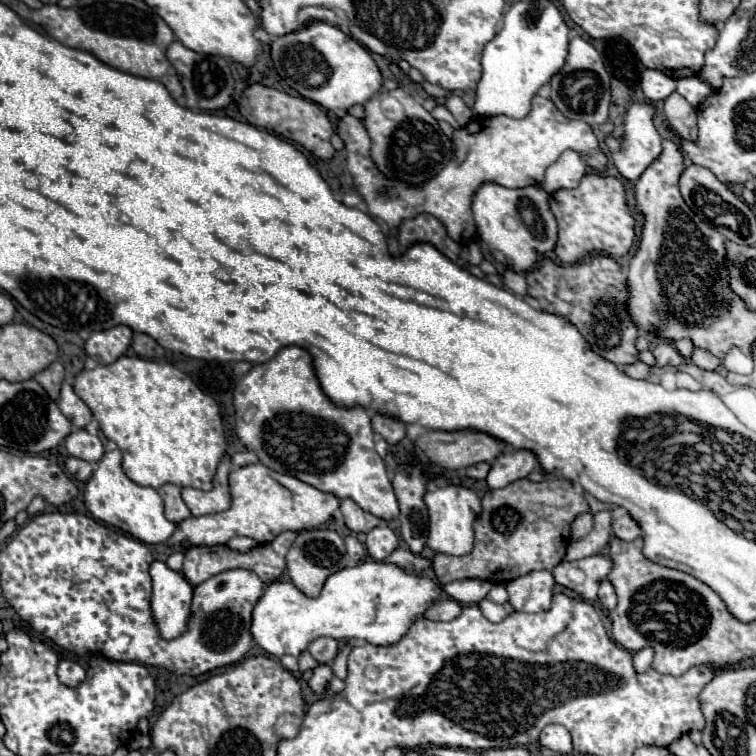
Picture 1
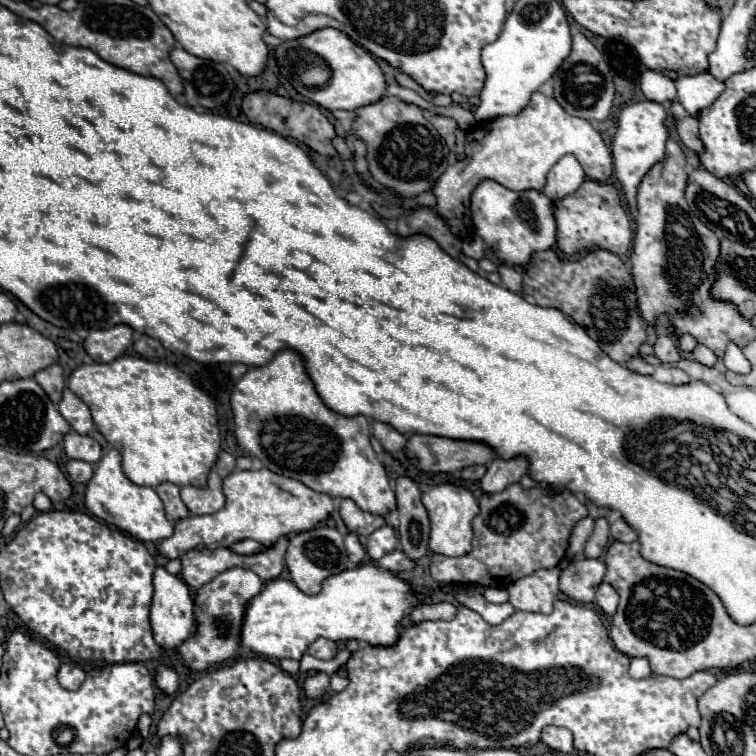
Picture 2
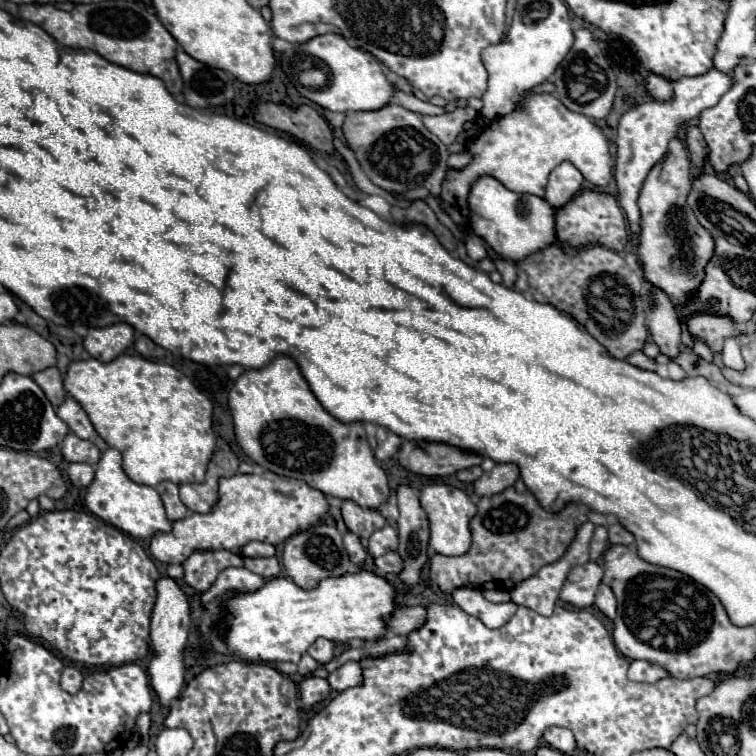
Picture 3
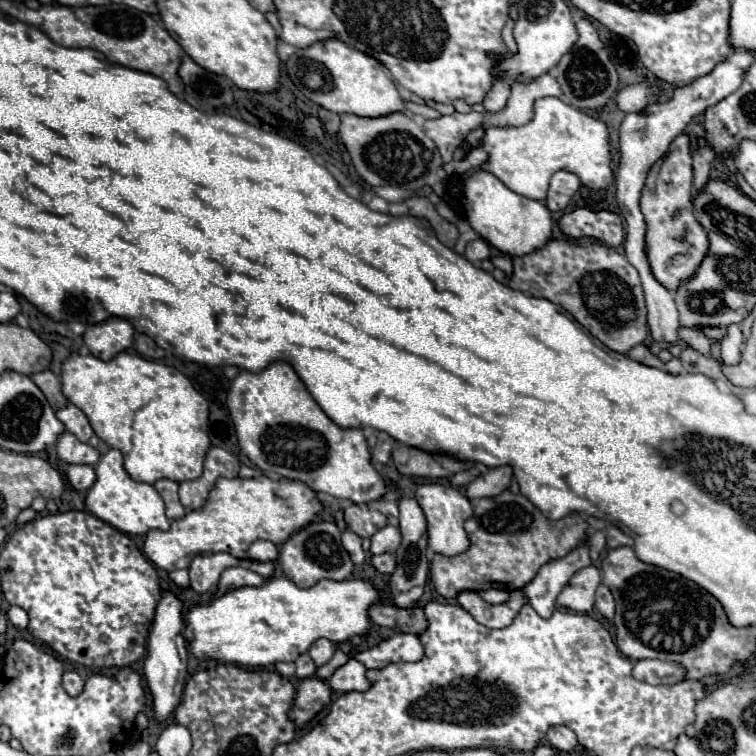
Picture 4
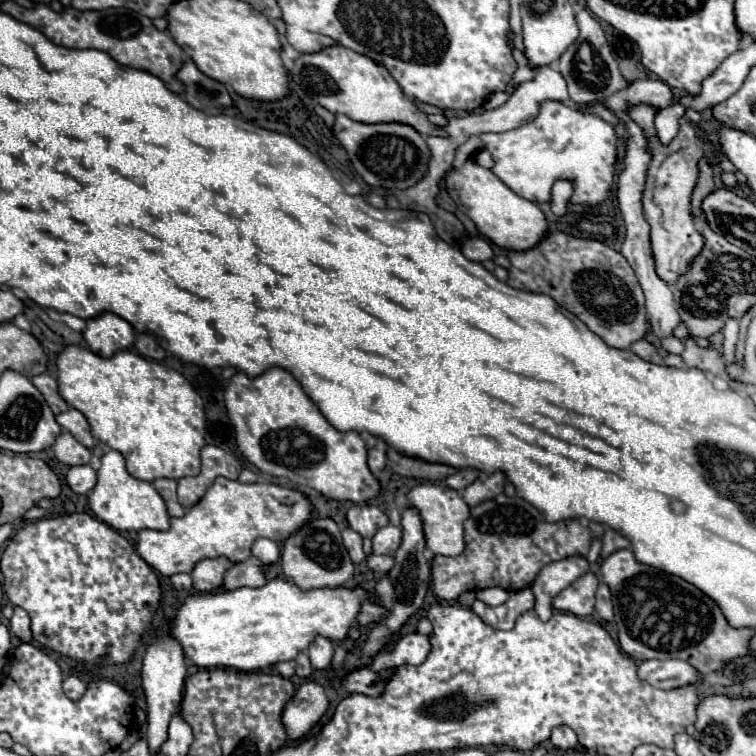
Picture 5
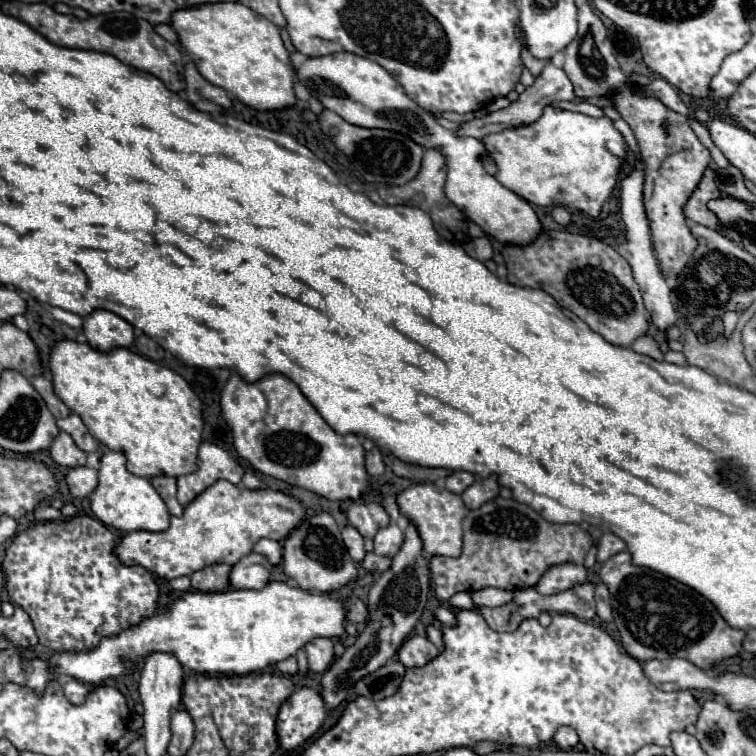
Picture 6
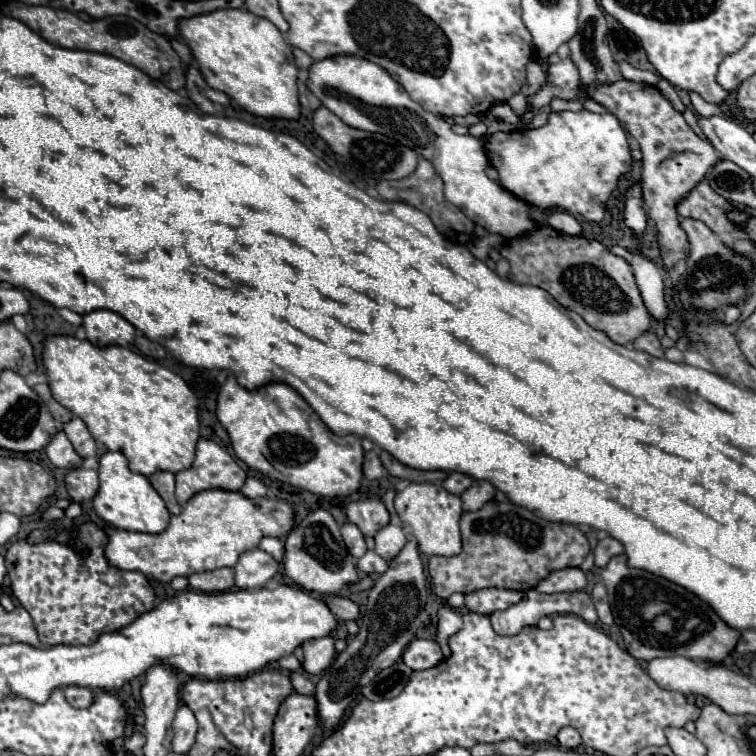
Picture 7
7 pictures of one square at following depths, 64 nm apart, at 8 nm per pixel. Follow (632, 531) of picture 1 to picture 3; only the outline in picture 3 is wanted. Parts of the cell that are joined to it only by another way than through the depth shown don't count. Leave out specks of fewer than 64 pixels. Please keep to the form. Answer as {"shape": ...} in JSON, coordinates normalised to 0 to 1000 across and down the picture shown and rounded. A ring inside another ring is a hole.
{"shape":[[[815,690],[815,693],[804,696],[804,714],[807,714],[807,720],[836,720],[839,709],[823,693]]]}

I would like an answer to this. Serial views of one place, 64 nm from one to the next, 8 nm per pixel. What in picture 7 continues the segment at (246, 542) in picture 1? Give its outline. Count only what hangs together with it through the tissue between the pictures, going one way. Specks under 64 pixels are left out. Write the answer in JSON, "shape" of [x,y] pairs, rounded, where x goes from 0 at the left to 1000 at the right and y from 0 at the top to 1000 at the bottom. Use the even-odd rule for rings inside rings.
{"shape":[[[349,712],[341,725],[349,728],[349,730],[354,730],[354,733],[360,733],[368,743],[370,743],[373,735],[376,735],[376,720],[373,720],[368,712]]]}

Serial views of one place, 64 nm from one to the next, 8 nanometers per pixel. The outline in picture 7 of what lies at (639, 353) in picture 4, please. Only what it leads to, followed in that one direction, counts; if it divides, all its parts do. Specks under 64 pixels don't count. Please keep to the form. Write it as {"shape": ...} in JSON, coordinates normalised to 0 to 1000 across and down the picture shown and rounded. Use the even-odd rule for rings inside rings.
{"shape":[[[852,439],[849,444],[844,444],[844,447],[836,452],[836,458],[839,458],[841,463],[857,466],[857,468],[862,468],[862,471],[868,471],[868,474],[878,474],[878,460],[876,460],[870,444],[862,442],[862,439]]]}

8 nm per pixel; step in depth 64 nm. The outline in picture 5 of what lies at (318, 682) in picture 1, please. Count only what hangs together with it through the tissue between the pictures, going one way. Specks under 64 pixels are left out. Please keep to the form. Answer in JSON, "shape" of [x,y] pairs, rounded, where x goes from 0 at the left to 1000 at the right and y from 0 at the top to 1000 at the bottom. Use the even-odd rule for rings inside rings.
{"shape":[[[402,902],[373,942],[373,958],[381,968],[381,979],[405,974],[423,955],[431,939],[434,923],[429,910],[418,902]]]}

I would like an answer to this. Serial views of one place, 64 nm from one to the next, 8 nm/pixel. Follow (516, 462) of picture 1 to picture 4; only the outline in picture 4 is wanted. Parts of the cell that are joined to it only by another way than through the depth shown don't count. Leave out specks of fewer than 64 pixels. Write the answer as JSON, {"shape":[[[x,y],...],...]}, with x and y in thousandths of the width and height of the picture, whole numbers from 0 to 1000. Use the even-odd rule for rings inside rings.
{"shape":[[[675,616],[651,619],[643,627],[632,630],[624,640],[619,640],[616,656],[619,656],[619,661],[659,656],[661,651],[667,651],[672,646],[675,635],[677,635],[677,619]]]}

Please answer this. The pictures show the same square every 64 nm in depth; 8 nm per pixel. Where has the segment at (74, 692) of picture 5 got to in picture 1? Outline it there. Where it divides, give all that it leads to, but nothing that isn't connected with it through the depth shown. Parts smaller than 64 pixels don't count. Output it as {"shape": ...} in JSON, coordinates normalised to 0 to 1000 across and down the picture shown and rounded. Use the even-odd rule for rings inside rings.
{"shape":[[[82,873],[77,878],[77,897],[85,907],[90,910],[101,910],[111,897],[114,897],[114,889],[111,884],[103,878],[103,876],[95,876],[95,873]]]}

